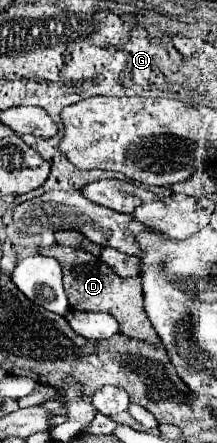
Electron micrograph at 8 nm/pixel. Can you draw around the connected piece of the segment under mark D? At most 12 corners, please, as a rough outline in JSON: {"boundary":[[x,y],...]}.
{"boundary":[[43,248],[63,266],[73,310],[107,312],[119,332],[161,348],[141,280],[93,254]]}

